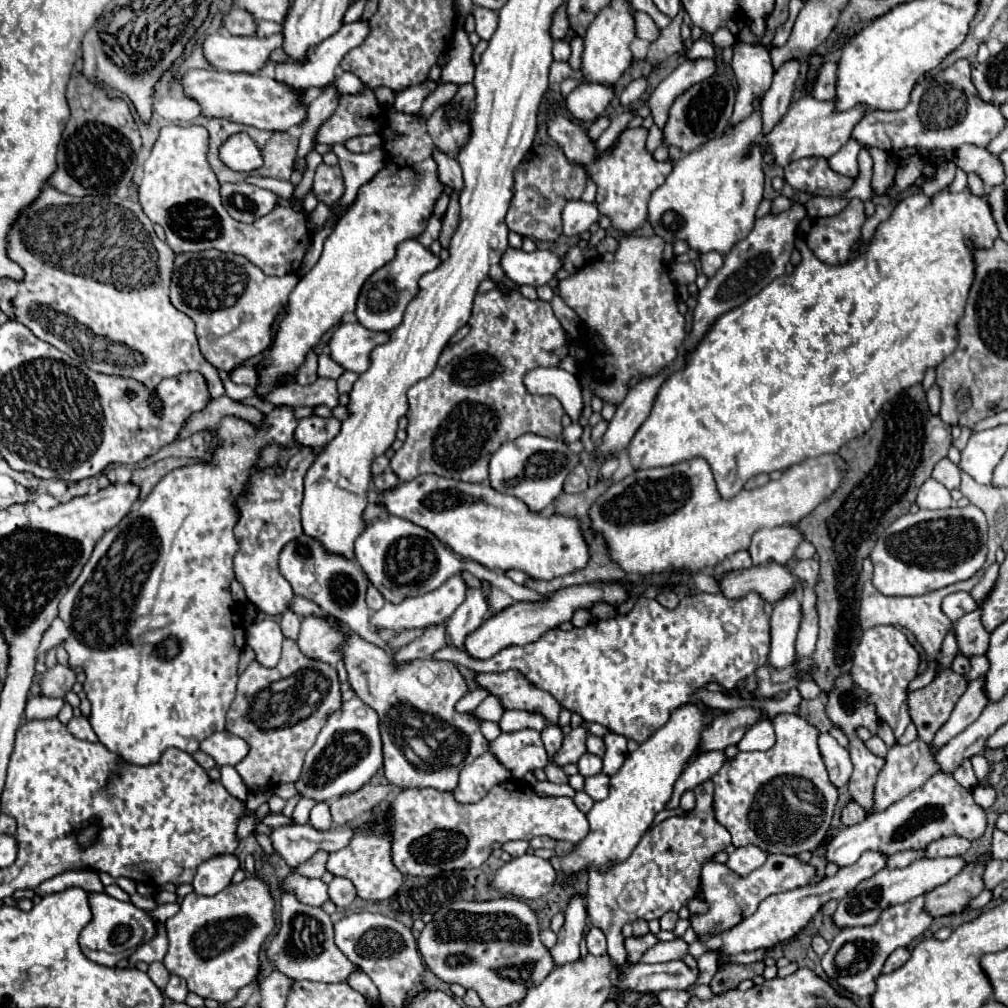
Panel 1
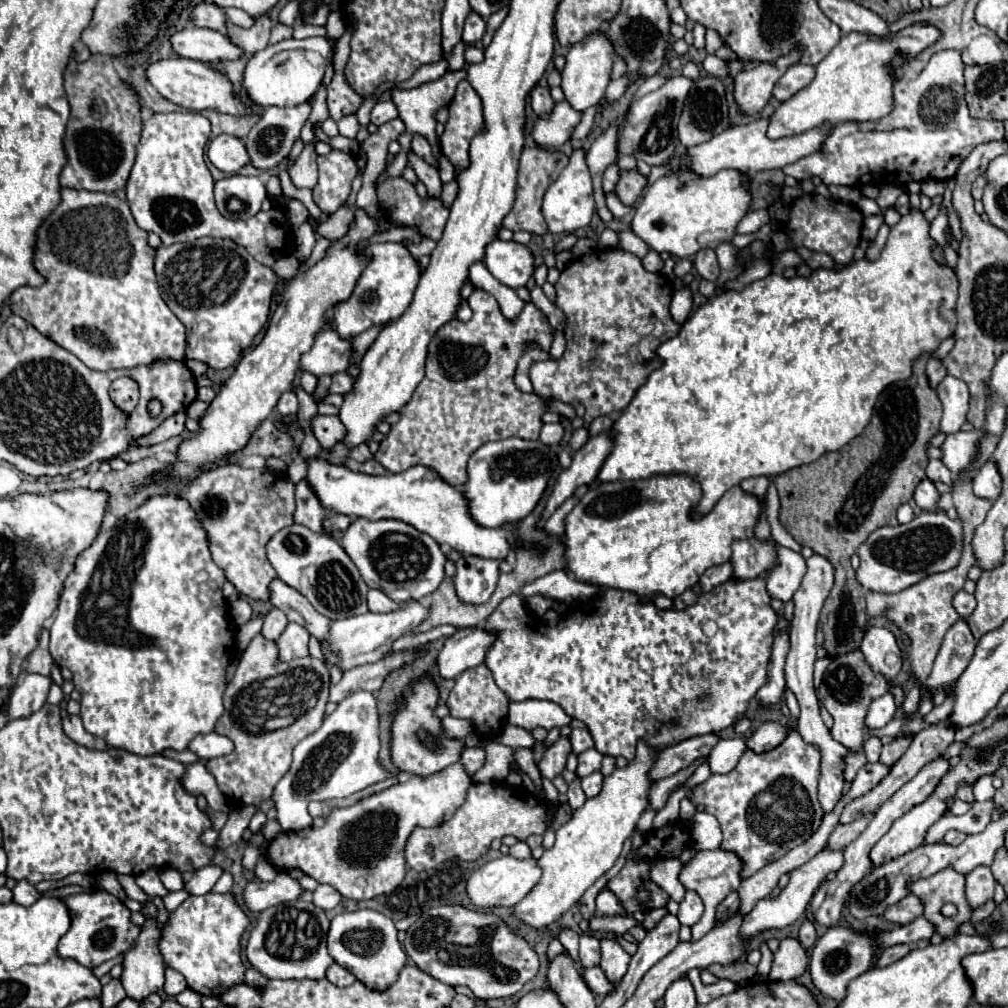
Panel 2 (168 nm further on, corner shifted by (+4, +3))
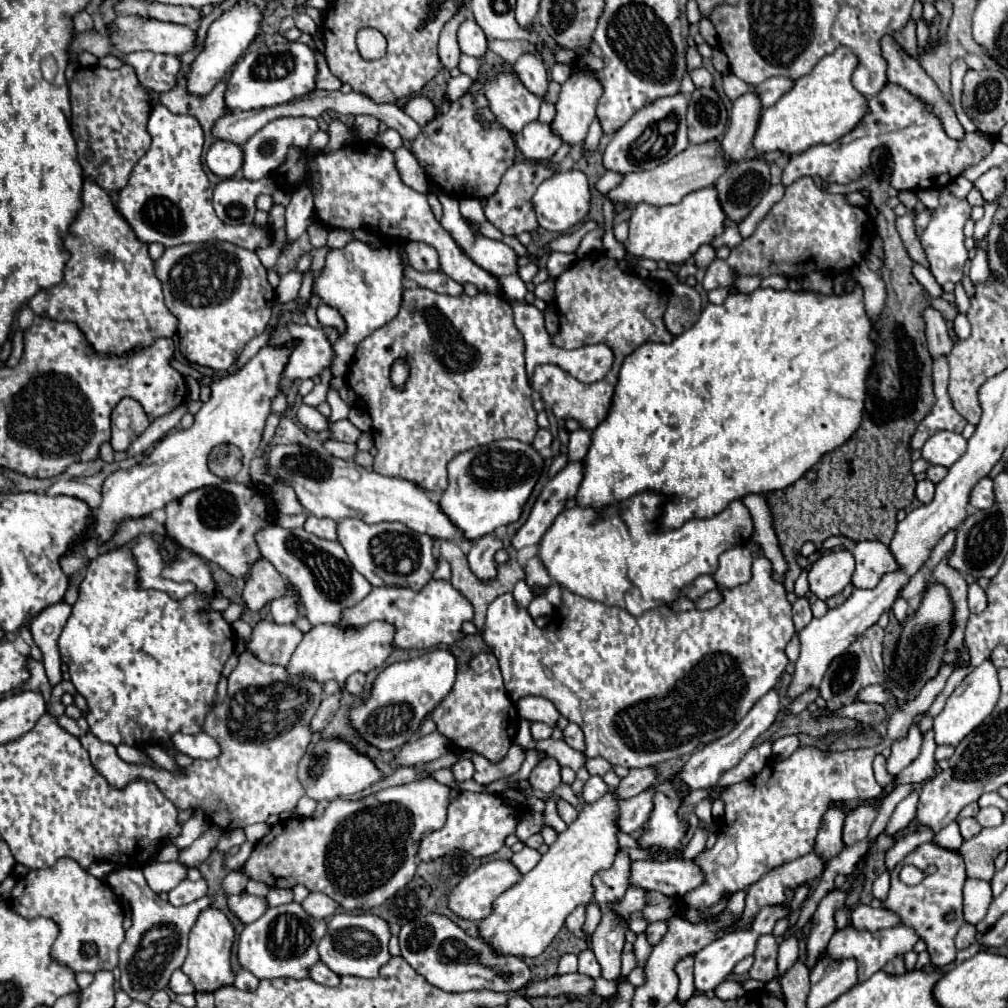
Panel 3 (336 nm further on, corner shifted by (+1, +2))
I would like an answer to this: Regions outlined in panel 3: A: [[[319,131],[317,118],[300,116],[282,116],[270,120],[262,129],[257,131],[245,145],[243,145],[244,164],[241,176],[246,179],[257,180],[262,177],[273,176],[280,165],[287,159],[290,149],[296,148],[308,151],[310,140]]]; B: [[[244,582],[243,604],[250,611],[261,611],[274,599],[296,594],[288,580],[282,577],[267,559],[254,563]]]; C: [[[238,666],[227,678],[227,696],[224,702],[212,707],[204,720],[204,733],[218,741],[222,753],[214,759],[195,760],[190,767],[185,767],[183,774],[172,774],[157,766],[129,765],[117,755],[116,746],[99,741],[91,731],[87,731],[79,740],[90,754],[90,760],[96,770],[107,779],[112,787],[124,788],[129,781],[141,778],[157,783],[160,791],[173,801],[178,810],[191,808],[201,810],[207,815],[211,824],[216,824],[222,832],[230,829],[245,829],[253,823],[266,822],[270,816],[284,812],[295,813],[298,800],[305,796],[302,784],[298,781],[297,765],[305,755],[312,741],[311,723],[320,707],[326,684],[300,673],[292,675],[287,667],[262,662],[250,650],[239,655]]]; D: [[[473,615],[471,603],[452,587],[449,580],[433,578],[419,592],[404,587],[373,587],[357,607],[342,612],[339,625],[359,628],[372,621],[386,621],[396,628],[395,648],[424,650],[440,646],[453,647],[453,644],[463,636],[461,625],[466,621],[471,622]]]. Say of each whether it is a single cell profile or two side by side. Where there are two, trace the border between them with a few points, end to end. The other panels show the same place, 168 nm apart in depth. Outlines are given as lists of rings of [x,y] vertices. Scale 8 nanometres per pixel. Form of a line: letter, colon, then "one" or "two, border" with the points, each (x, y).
A: one
B: one
C: one
D: one

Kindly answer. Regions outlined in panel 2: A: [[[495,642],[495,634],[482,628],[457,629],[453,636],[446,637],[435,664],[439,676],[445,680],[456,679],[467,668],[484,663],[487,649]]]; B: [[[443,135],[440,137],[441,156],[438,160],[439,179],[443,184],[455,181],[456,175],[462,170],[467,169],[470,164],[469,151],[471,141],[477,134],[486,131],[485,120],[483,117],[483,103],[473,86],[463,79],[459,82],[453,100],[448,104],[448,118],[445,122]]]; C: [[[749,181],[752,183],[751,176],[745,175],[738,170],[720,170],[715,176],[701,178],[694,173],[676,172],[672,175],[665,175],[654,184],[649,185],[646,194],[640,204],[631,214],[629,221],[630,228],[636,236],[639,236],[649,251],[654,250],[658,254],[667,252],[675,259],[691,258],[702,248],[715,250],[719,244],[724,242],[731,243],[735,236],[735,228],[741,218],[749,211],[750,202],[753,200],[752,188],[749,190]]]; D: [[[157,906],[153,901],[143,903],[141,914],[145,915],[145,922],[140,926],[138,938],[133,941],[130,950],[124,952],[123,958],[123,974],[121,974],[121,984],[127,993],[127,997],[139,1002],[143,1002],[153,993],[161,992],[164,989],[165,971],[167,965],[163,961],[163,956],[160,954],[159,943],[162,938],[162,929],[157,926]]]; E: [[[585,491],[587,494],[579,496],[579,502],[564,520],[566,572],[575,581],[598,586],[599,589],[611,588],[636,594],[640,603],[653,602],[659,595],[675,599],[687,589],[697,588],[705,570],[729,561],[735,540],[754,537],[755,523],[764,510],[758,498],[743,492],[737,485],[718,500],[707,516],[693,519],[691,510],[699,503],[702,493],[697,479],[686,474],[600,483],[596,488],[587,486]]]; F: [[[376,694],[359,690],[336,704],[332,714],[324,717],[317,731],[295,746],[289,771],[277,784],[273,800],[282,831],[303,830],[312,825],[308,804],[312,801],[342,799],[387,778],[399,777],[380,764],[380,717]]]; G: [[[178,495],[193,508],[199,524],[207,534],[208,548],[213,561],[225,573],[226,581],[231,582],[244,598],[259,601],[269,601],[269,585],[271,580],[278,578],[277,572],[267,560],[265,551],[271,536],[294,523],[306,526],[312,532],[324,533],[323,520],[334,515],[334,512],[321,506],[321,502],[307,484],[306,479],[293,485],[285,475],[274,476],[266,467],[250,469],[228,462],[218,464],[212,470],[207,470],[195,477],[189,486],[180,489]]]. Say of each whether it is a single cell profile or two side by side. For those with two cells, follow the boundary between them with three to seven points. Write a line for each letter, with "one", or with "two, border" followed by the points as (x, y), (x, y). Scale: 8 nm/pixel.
A: one
B: two, border (441, 151), (452, 165), (456, 174)
C: one
D: one
E: one
F: one
G: two, border (296, 485), (294, 488), (294, 512), (292, 514), (294, 522)

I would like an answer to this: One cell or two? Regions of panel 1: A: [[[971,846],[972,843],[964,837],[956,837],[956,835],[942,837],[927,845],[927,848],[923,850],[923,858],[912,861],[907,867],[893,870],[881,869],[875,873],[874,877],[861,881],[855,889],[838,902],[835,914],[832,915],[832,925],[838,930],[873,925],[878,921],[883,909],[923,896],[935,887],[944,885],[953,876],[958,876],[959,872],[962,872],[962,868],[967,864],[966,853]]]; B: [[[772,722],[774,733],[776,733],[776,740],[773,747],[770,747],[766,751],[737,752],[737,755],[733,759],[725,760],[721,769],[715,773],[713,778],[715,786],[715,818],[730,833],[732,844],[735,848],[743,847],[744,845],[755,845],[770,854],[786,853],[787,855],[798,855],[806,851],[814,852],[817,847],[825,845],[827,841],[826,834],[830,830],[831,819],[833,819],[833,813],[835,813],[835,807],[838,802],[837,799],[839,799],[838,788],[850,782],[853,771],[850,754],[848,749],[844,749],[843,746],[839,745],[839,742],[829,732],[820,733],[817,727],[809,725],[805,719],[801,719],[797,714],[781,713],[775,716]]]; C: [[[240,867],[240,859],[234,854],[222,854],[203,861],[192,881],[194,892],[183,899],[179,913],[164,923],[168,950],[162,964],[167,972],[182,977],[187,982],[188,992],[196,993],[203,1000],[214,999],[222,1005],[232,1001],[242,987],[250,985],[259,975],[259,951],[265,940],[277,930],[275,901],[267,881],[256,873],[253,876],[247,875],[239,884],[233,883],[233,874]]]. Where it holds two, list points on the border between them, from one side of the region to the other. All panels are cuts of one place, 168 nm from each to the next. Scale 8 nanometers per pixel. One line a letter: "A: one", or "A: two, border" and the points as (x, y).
A: two, border (964, 857), (955, 855), (923, 858)
B: two, border (820, 733), (817, 740), (818, 749), (827, 771), (827, 778), (837, 788)
C: two, border (231, 881), (224, 889), (215, 894), (206, 895), (194, 892)

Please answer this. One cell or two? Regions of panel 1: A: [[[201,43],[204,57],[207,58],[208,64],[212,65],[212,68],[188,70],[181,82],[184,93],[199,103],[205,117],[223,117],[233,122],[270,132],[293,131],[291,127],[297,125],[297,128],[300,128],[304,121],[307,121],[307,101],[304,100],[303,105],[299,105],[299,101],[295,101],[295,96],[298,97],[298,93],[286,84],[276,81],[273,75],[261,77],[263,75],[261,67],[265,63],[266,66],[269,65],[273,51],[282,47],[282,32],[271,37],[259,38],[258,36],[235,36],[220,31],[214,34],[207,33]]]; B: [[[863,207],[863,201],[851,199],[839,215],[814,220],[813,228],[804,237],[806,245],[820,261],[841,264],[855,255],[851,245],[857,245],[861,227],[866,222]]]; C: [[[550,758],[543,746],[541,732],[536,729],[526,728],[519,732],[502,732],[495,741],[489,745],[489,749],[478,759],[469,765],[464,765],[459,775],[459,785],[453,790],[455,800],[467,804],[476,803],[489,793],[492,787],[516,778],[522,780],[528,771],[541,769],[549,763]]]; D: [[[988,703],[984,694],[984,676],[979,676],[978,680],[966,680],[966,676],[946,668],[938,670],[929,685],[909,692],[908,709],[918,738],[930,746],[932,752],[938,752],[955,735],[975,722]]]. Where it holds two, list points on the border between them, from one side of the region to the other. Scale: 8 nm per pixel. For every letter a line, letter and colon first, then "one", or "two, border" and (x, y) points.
A: two, border (212, 68), (229, 72), (260, 73)
B: one
C: two, border (487, 750), (511, 773), (512, 777)
D: two, border (968, 680), (966, 689), (955, 702), (950, 715), (934, 734), (930, 746)

